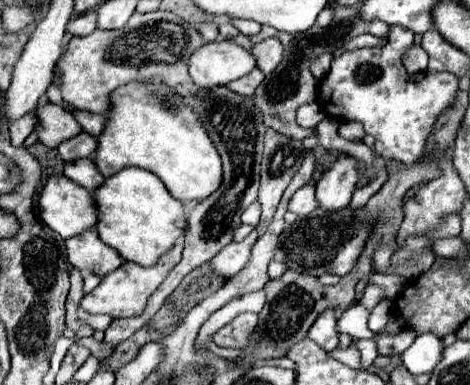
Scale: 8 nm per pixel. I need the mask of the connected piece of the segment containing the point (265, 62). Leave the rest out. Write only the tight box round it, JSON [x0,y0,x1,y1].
[253,37,283,73]

